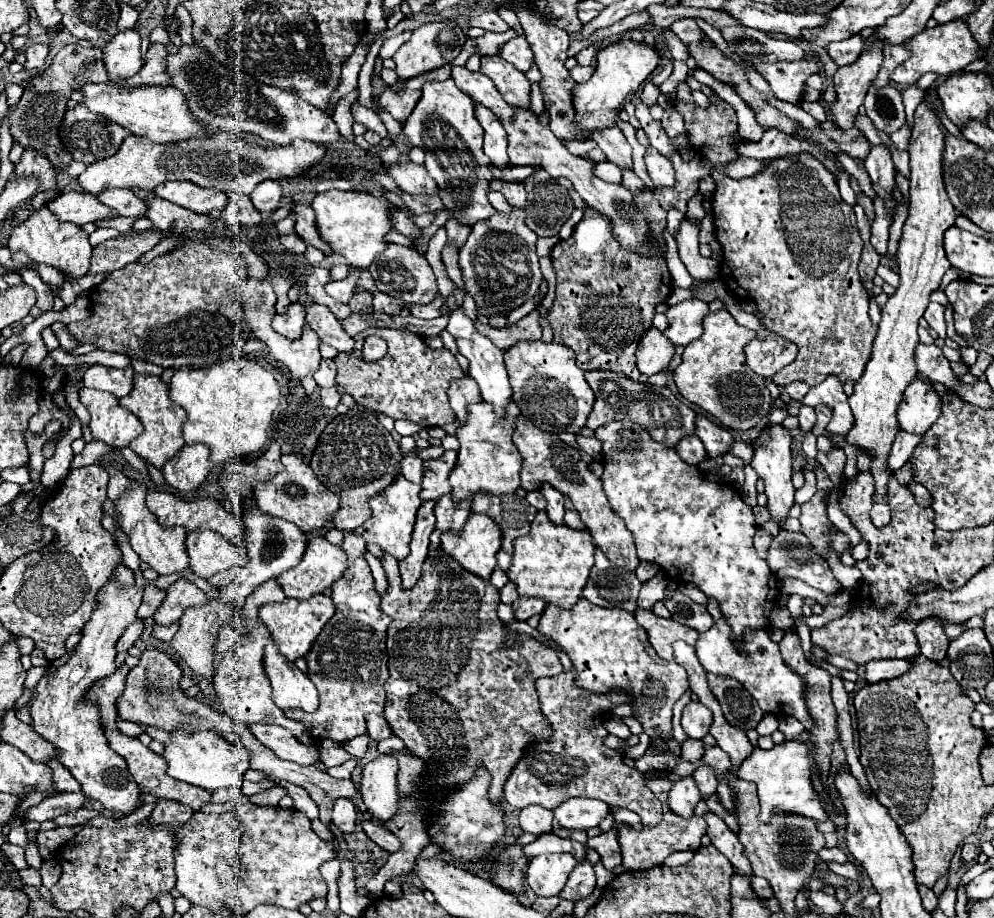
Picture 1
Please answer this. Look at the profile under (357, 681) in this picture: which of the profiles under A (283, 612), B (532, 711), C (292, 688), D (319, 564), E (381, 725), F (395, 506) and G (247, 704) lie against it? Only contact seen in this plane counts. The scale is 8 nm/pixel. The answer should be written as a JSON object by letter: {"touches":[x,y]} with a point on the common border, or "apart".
{"A":{"touches":[324,625]},"B":{"touches":[386,652]},"C":{"touches":[317,697]},"D":{"touches":[345,568]},"E":{"touches":[365,718]},"F":{"touches":[360,536]},"G":{"touches":[300,724]}}

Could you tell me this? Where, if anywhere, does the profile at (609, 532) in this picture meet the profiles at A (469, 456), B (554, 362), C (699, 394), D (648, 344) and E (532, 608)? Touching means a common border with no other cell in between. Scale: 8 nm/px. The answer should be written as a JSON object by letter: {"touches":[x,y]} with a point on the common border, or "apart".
{"A":{"touches":[517,449]},"B":{"touches":[537,425]},"C":"apart","D":"apart","E":"apart"}

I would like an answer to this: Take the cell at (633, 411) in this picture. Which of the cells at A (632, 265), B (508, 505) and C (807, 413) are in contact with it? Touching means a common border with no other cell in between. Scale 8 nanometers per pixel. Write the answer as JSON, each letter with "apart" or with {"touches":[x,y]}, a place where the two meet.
{"A":{"touches":[609,371]},"B":"apart","C":"apart"}

